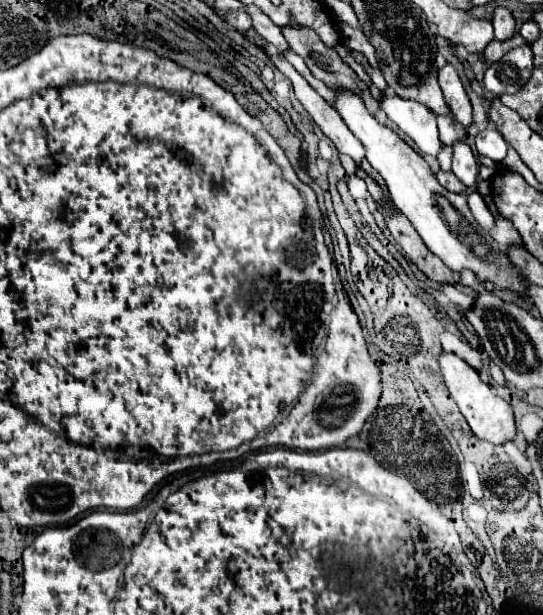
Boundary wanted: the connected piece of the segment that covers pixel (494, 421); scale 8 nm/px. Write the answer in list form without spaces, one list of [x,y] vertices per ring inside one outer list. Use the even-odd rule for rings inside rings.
[[[442,353],[438,357],[438,365],[440,365],[440,371],[442,371],[442,377],[444,377],[444,383],[452,395],[452,399],[456,401],[460,413],[466,417],[472,433],[478,437],[478,439],[484,439],[484,441],[490,441],[490,443],[506,443],[506,441],[512,441],[514,435],[516,435],[516,425],[514,425],[514,415],[512,415],[512,409],[510,405],[492,393],[490,385],[486,385],[474,367],[470,367],[464,359],[460,359],[458,355],[454,353]]]

